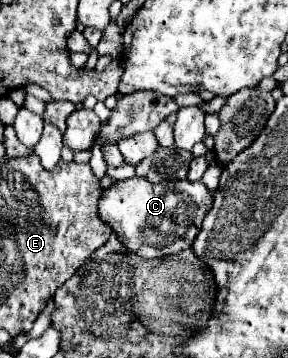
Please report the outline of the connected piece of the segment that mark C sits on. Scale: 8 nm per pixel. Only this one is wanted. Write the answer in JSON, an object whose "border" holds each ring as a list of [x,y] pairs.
{"border":[[[142,178],[120,180],[104,190],[98,214],[112,226],[120,242],[144,258],[178,254],[192,246],[200,232],[206,210],[212,208],[212,192],[202,182],[174,180],[172,184],[152,184]]]}

